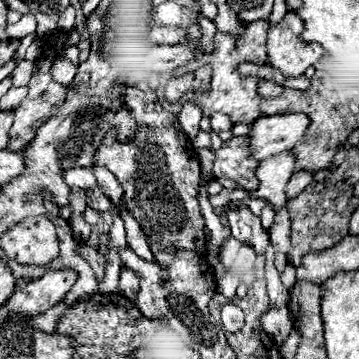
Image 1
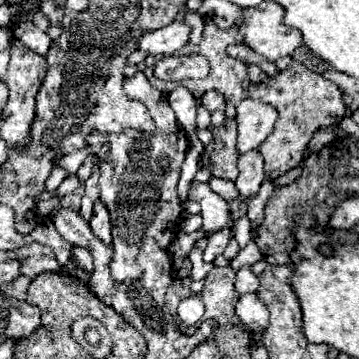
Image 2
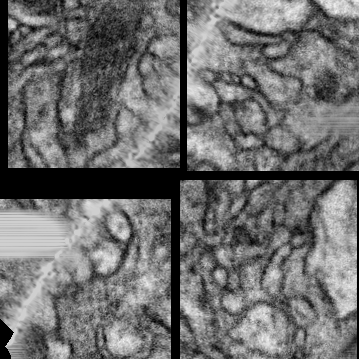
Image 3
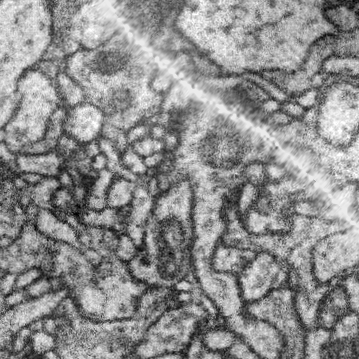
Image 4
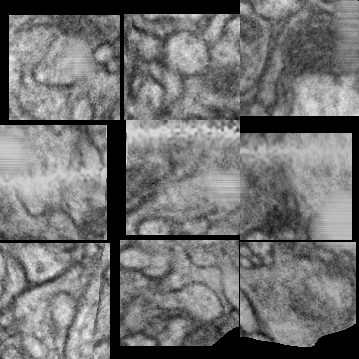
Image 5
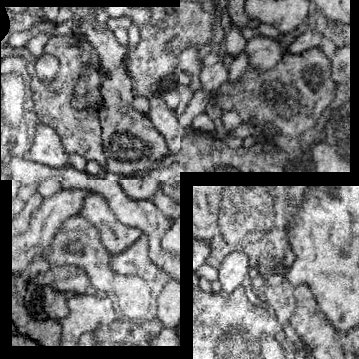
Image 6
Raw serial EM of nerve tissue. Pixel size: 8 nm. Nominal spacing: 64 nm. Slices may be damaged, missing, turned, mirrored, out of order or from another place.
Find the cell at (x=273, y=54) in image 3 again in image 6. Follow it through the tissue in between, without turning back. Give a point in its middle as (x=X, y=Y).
(x=310, y=39)

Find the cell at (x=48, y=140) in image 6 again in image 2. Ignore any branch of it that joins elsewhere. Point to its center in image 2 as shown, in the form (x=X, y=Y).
(x=26, y=69)

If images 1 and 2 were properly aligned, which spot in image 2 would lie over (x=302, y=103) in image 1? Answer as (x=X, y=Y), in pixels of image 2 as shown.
(x=274, y=94)

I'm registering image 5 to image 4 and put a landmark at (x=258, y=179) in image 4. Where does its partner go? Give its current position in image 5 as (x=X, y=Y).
(x=235, y=220)

